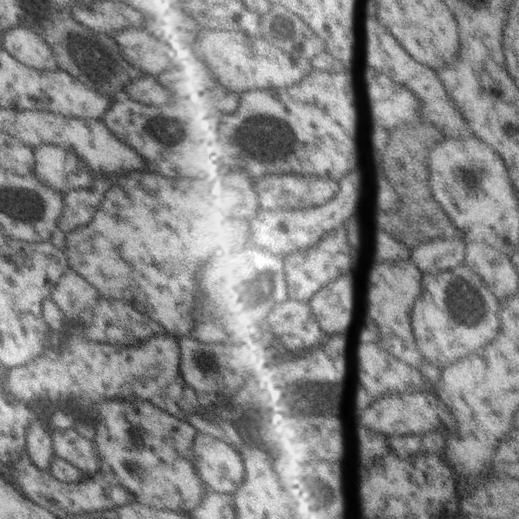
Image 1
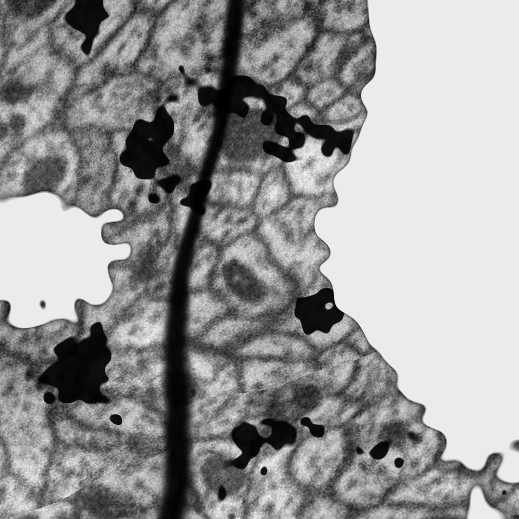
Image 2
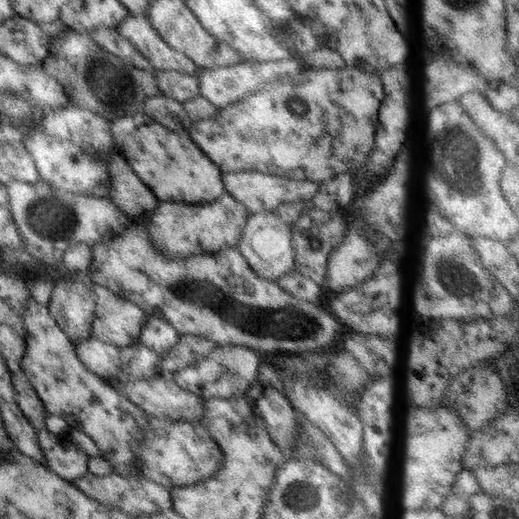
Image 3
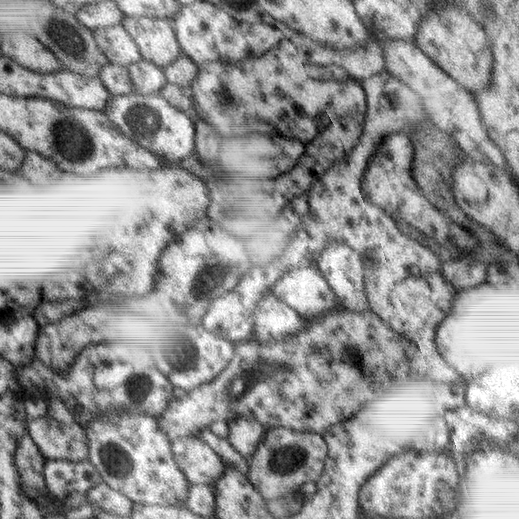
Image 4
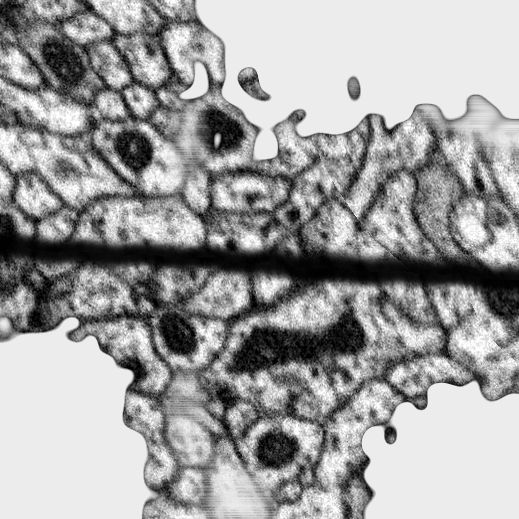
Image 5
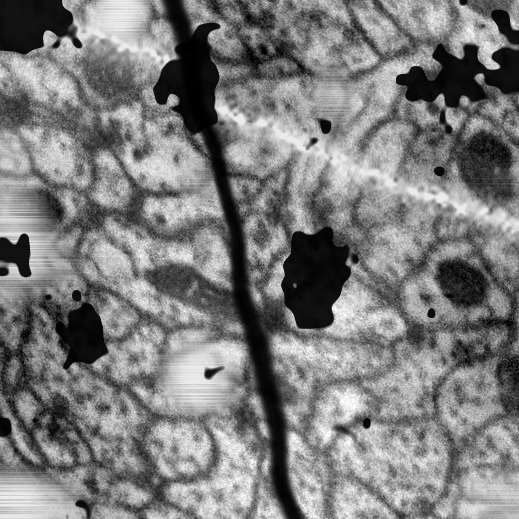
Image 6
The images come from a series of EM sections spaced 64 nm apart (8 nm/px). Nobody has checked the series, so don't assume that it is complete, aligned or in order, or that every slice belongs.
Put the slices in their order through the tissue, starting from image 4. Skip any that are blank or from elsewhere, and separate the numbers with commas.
4, 5, 1, 2, 6, 3

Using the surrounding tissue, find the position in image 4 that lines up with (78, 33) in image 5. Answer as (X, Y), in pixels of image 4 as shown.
(85, 15)

